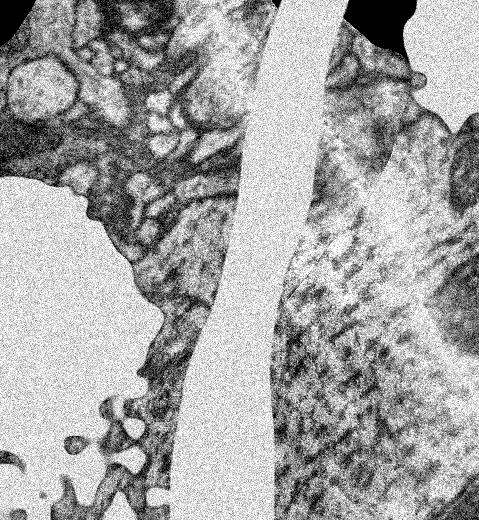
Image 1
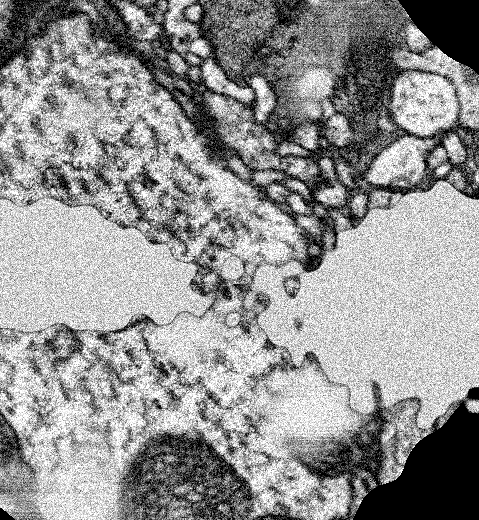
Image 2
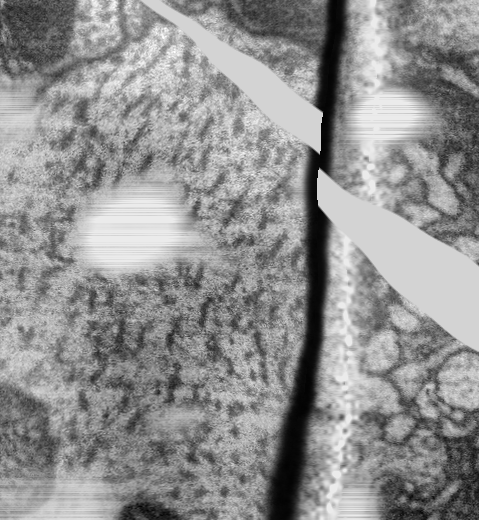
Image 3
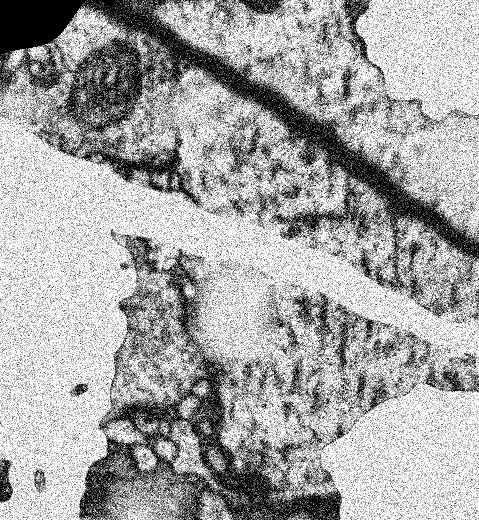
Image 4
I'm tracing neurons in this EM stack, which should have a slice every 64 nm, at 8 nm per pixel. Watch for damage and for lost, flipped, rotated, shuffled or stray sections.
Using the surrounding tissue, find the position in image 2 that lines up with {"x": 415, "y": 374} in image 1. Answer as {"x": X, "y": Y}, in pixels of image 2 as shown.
{"x": 129, "y": 391}

